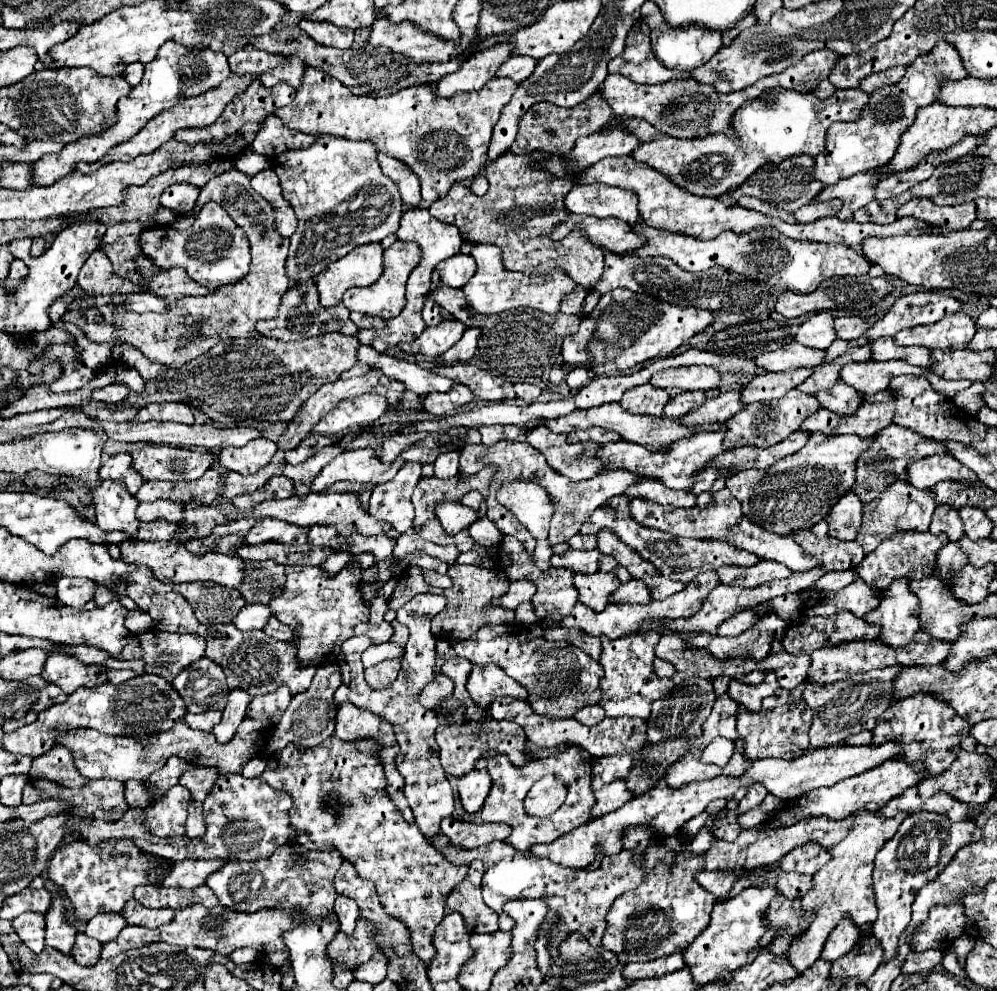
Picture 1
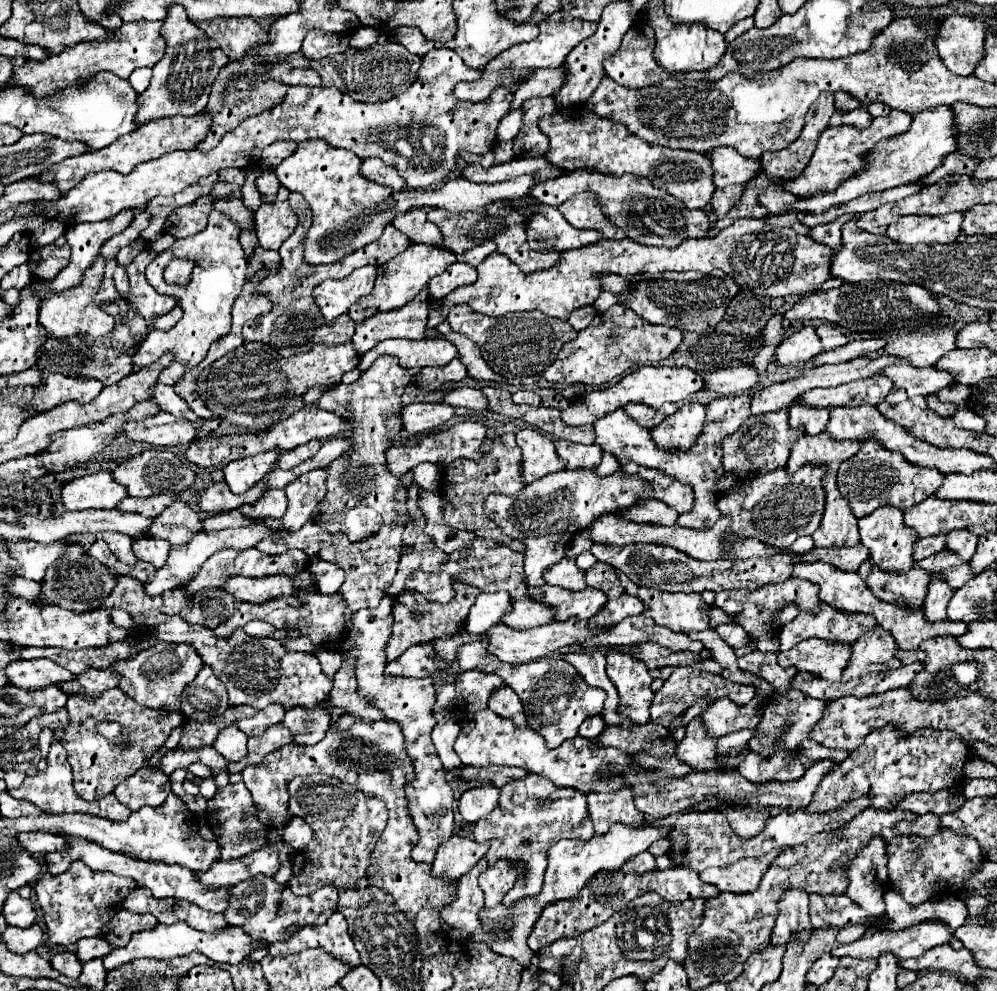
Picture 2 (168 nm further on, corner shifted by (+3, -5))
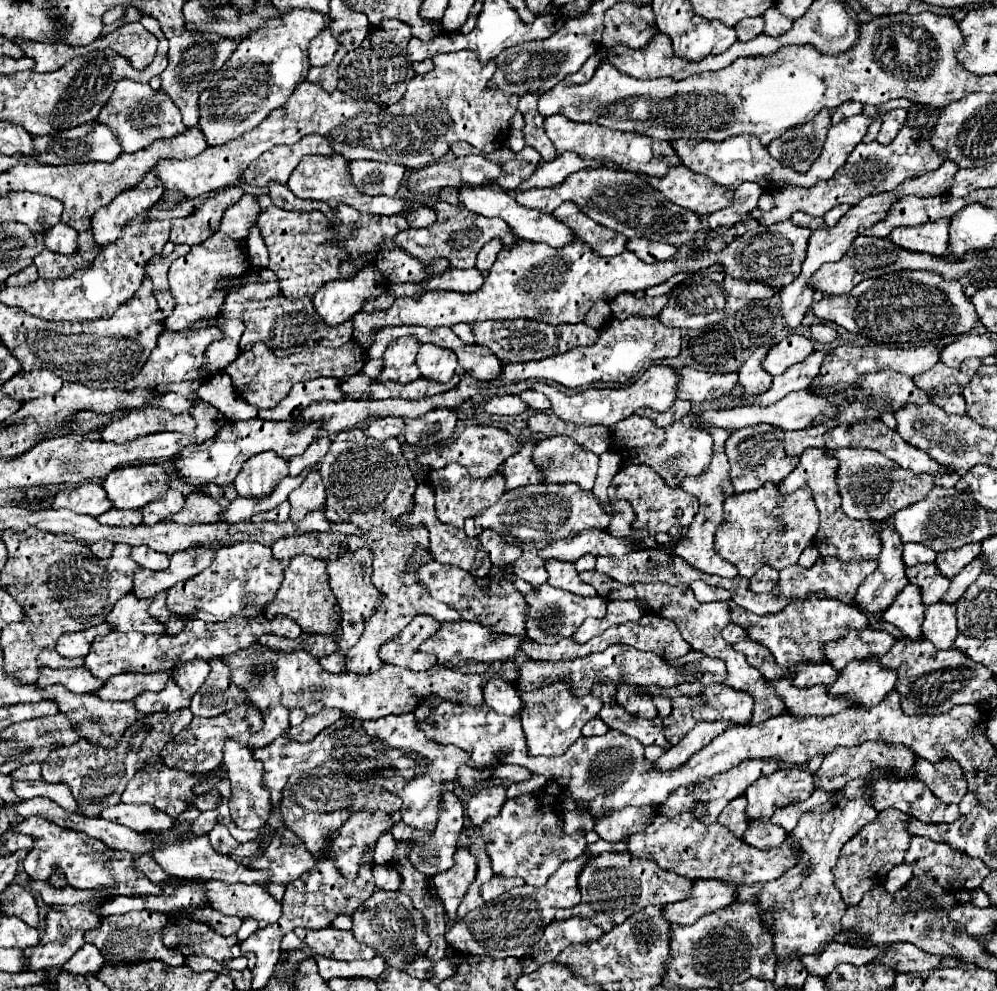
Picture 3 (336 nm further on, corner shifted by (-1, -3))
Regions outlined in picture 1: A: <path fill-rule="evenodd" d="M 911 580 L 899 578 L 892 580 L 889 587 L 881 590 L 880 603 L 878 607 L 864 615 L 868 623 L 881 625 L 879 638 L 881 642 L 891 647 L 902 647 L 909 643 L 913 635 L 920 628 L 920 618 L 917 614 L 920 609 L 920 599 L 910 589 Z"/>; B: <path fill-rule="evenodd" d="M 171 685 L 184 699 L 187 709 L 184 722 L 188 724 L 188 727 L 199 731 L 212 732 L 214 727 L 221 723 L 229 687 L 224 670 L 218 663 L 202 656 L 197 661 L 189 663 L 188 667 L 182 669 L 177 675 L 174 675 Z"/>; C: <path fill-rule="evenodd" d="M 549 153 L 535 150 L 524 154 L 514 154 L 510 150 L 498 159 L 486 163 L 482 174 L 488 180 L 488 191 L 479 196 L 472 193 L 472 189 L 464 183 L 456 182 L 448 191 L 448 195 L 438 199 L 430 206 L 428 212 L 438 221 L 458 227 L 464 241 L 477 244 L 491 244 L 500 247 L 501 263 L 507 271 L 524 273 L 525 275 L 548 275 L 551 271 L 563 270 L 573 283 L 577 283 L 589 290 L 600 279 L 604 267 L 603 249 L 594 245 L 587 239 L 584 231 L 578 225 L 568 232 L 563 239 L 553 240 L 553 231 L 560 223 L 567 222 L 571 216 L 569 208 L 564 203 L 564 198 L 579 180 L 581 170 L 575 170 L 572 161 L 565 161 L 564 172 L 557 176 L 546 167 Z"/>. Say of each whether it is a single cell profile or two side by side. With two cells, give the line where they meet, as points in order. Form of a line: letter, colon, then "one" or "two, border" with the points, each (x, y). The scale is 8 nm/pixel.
A: one
B: two, border (222, 710), (212, 708), (199, 713), (187, 712)
C: one

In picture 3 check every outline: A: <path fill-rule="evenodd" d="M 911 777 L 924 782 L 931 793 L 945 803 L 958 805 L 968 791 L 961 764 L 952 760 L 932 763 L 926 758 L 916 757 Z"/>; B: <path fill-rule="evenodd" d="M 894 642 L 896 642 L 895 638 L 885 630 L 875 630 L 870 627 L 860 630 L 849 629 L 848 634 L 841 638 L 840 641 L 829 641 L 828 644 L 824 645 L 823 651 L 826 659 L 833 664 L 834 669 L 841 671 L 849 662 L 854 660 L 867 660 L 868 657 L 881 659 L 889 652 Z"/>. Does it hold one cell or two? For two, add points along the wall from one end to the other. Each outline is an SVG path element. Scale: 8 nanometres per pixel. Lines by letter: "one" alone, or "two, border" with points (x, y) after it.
A: one
B: one

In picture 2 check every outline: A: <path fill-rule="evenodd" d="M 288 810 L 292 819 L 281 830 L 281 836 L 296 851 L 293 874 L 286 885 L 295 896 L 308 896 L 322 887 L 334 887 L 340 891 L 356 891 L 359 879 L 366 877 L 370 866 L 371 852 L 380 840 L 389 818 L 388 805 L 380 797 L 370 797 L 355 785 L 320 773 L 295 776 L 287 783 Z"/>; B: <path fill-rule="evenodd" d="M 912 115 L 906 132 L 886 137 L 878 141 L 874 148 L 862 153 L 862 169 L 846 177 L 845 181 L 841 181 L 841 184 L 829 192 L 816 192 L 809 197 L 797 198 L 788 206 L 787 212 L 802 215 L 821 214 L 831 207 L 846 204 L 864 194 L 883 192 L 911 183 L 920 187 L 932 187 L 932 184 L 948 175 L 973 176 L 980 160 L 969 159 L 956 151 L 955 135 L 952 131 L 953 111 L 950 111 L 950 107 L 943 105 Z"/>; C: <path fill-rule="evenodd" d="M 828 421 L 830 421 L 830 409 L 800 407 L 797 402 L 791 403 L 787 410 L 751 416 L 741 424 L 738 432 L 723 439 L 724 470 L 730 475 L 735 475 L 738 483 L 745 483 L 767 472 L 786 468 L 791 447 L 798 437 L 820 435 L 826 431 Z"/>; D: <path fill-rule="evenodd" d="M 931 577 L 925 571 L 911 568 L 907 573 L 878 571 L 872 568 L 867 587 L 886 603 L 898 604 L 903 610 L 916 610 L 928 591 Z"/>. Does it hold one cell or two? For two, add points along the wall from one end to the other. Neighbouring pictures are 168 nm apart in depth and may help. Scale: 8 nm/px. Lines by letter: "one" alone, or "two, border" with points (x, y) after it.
A: two, border (292, 819), (295, 816), (300, 817), (310, 827), (312, 832), (310, 840), (296, 851)
B: two, border (956, 151), (949, 153), (939, 165), (930, 172), (920, 176), (915, 182)
C: two, border (787, 410), (788, 426), (791, 429), (799, 429), (802, 434)
D: one

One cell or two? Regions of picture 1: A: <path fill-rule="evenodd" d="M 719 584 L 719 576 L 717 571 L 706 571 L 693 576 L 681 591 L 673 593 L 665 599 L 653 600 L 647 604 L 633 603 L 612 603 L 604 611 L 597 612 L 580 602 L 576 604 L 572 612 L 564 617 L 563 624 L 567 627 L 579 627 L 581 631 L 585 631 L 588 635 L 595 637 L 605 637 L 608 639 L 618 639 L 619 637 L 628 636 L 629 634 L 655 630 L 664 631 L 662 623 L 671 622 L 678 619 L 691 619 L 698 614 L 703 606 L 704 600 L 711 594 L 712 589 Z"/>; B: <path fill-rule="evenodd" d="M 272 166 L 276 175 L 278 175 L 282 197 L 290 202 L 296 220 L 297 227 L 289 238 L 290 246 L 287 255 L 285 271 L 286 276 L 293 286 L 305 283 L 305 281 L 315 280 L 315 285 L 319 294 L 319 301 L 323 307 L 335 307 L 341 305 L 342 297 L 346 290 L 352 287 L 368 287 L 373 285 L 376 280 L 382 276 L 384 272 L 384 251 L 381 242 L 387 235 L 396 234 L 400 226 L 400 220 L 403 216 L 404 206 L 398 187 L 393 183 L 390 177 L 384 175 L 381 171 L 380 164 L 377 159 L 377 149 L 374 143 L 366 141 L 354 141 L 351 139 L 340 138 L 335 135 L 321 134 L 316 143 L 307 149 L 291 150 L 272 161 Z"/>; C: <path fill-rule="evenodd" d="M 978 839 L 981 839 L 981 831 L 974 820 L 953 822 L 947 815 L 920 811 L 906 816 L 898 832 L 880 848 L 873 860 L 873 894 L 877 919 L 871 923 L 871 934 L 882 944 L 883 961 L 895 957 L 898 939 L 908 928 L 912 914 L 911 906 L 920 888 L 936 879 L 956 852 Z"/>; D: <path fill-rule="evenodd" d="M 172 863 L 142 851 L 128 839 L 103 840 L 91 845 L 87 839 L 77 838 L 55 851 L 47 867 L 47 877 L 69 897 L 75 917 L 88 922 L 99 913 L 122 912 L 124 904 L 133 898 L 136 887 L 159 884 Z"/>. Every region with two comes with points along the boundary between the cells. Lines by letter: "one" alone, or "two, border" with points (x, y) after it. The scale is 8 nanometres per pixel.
A: one
B: two, border (380, 242), (365, 242), (354, 246), (340, 258), (334, 259), (315, 280)
C: one
D: one

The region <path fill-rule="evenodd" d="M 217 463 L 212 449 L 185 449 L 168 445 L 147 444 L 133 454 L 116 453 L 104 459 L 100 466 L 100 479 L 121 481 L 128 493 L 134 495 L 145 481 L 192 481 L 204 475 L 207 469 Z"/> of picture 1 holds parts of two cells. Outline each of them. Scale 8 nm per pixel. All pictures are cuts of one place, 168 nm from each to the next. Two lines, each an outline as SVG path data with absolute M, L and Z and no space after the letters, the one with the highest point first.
M147 444L133 453L132 465L145 481L192 481L217 463L212 449Z
M116 453L104 459L103 465L100 466L100 479L119 480L124 483L129 494L136 494L145 479L134 470L132 461L133 454L130 453Z

